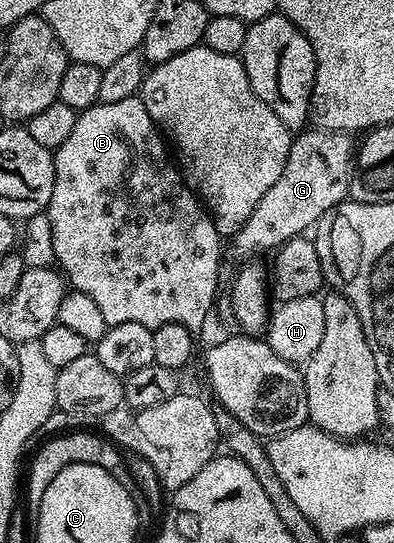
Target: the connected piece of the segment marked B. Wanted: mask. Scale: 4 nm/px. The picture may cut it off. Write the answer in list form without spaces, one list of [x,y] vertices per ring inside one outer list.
[[[136,96],[119,99],[119,103],[98,103],[89,109],[80,110],[75,127],[71,130],[70,137],[67,138],[67,143],[63,143],[63,147],[59,147],[53,153],[55,187],[51,191],[47,214],[51,223],[54,259],[66,282],[74,290],[91,297],[109,327],[121,323],[139,323],[155,330],[163,327],[163,323],[179,323],[183,327],[197,331],[203,327],[207,313],[214,310],[213,300],[217,297],[217,276],[221,273],[223,238],[217,232],[208,209],[199,200],[197,194],[185,184],[182,170],[178,168],[175,161],[175,166],[173,166],[168,152],[170,153],[170,150],[167,148],[166,138],[151,119],[151,115],[147,115],[147,107],[143,107],[140,96]]]

